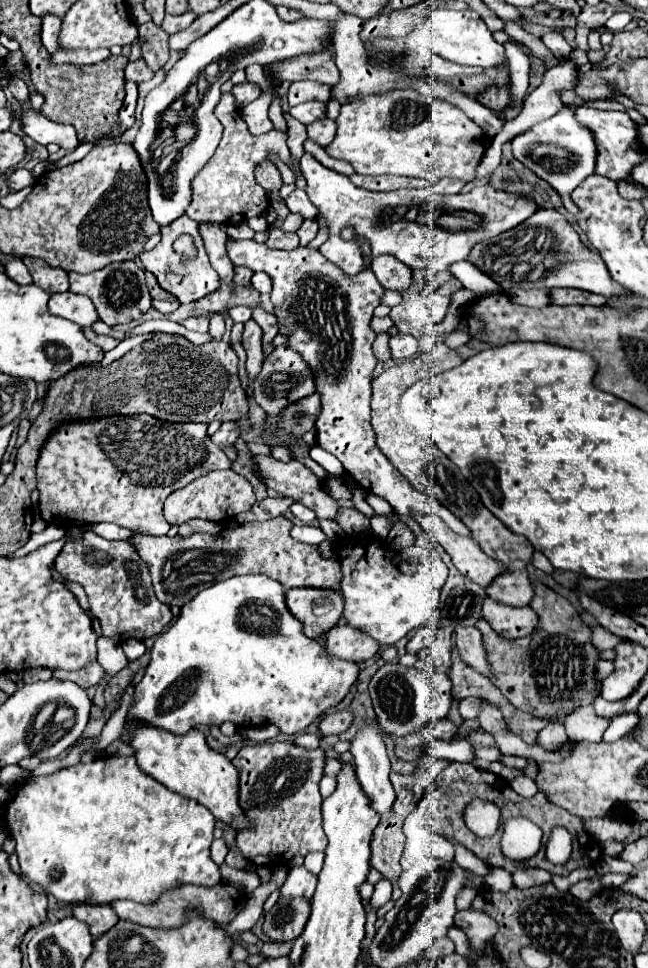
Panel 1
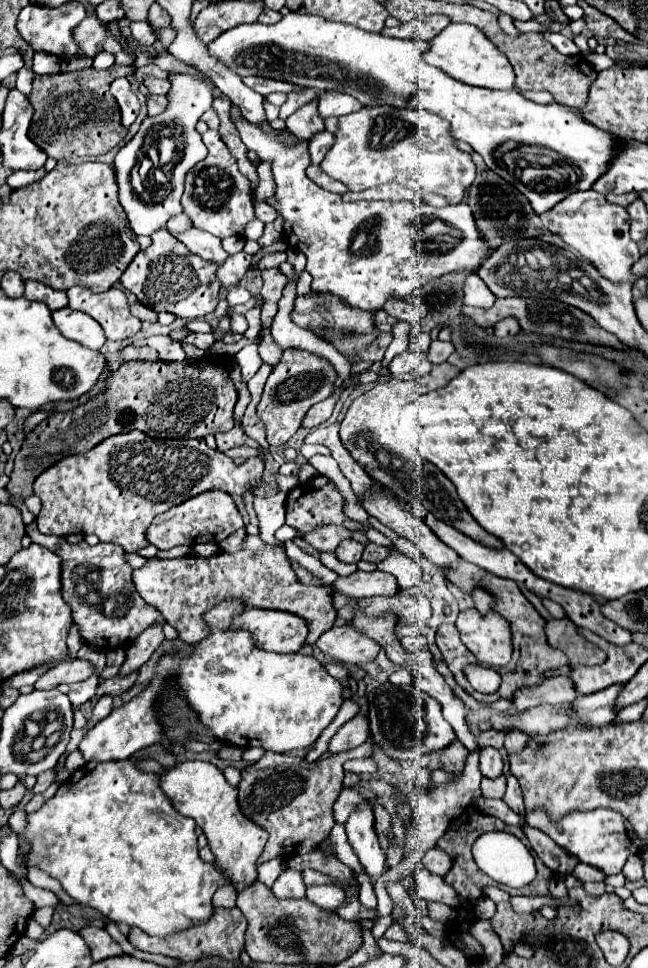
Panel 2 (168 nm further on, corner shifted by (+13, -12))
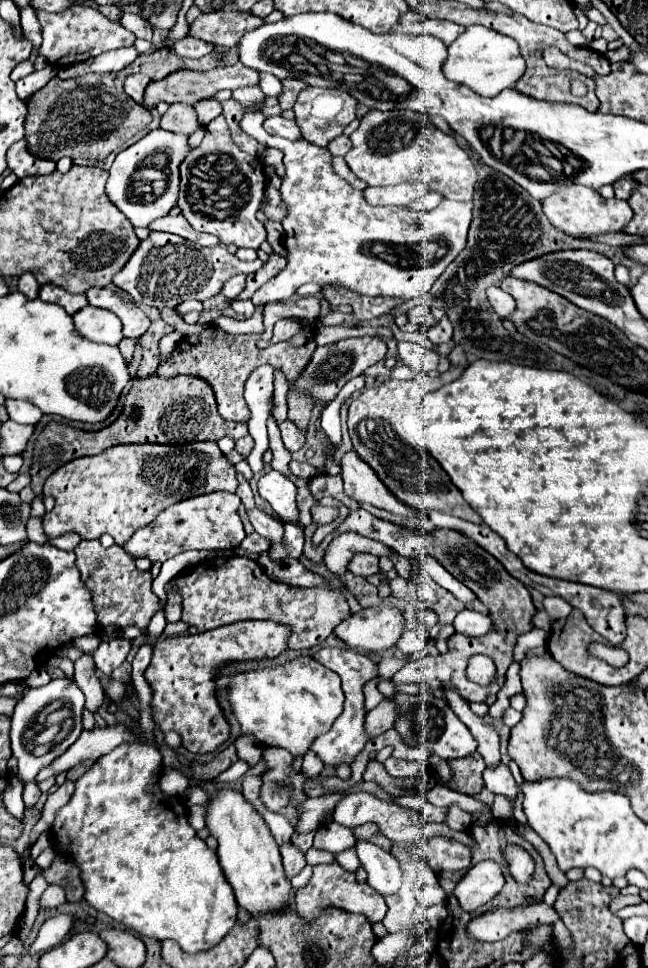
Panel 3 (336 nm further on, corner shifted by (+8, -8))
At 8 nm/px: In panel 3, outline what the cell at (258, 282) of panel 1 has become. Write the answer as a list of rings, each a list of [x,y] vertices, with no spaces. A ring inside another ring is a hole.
[[[236,275],[234,279],[230,279],[226,285],[224,285],[224,289],[222,289],[222,293],[226,295],[226,299],[236,299],[242,291],[244,291],[244,287],[246,287],[246,277],[244,275]]]

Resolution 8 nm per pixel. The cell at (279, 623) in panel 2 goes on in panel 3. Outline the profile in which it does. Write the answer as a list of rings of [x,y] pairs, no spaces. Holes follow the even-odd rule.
[[[240,621],[240,623],[230,623],[206,633],[198,635],[174,635],[166,637],[164,641],[158,641],[154,645],[154,655],[152,663],[146,669],[144,677],[152,687],[154,699],[152,699],[152,715],[154,721],[160,725],[162,731],[176,731],[182,735],[182,745],[192,751],[192,753],[210,753],[214,751],[220,743],[228,739],[228,723],[224,721],[220,707],[214,699],[214,685],[212,679],[218,671],[220,665],[228,661],[240,661],[240,659],[264,659],[264,657],[278,657],[284,649],[288,649],[288,627],[282,627],[282,623],[272,623],[272,621]]]

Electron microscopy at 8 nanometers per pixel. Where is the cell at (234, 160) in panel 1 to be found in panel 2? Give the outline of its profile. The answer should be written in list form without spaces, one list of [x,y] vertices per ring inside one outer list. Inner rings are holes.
[[[209,129],[203,133],[203,143],[209,143],[209,155],[191,167],[185,179],[185,193],[181,197],[183,213],[191,219],[193,227],[209,231],[211,235],[225,239],[231,235],[243,235],[245,225],[255,219],[251,201],[251,183],[237,169],[237,159],[229,153],[219,133]]]

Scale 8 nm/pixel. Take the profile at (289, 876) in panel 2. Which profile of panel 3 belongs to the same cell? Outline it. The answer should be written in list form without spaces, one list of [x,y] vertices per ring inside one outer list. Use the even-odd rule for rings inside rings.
[[[284,843],[280,847],[280,855],[282,855],[282,863],[284,863],[284,873],[286,873],[288,879],[298,875],[304,869],[304,865],[306,865],[304,855],[292,843]]]

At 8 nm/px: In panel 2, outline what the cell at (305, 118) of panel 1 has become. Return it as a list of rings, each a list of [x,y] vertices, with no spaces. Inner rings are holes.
[[[313,99],[313,101],[301,105],[301,107],[287,119],[287,129],[289,129],[295,137],[309,141],[313,135],[325,131],[325,119],[319,115],[317,105],[319,105],[319,99]]]

